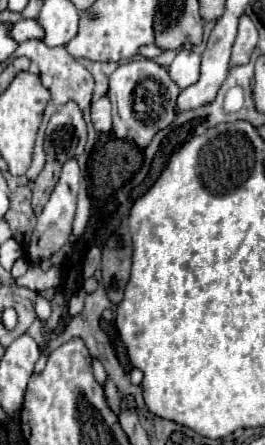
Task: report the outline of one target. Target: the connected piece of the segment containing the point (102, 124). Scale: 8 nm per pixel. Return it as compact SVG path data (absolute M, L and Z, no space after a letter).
M103 96L91 104L91 120L93 120L93 126L97 132L111 130L111 102L107 96Z

